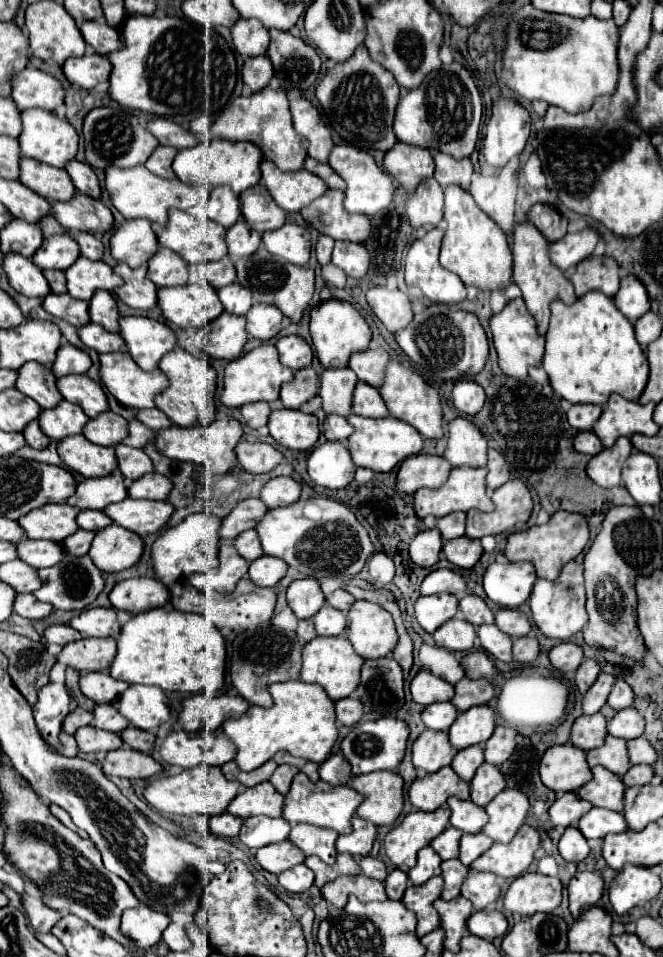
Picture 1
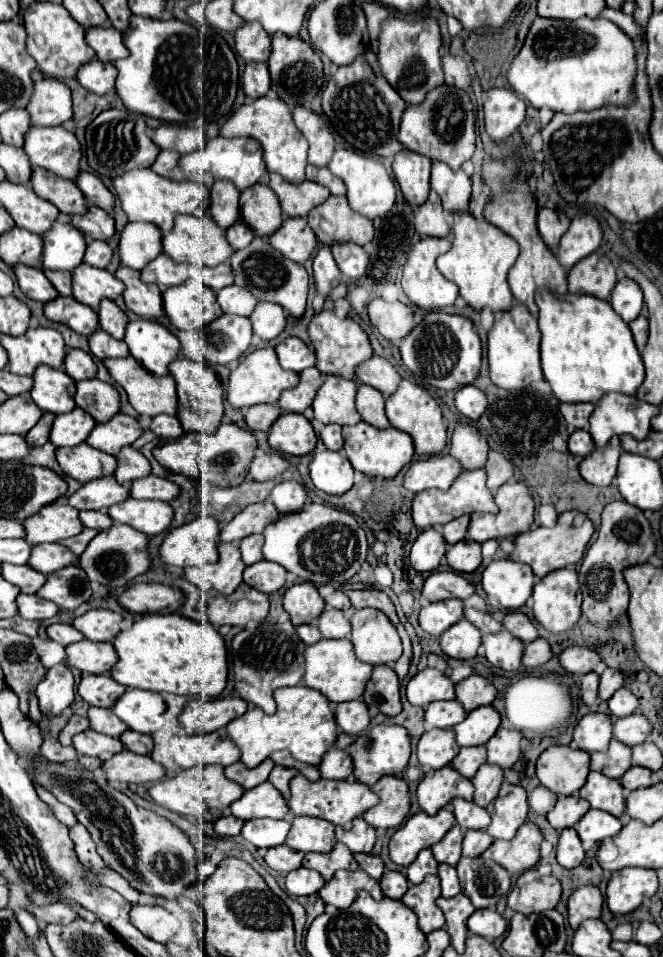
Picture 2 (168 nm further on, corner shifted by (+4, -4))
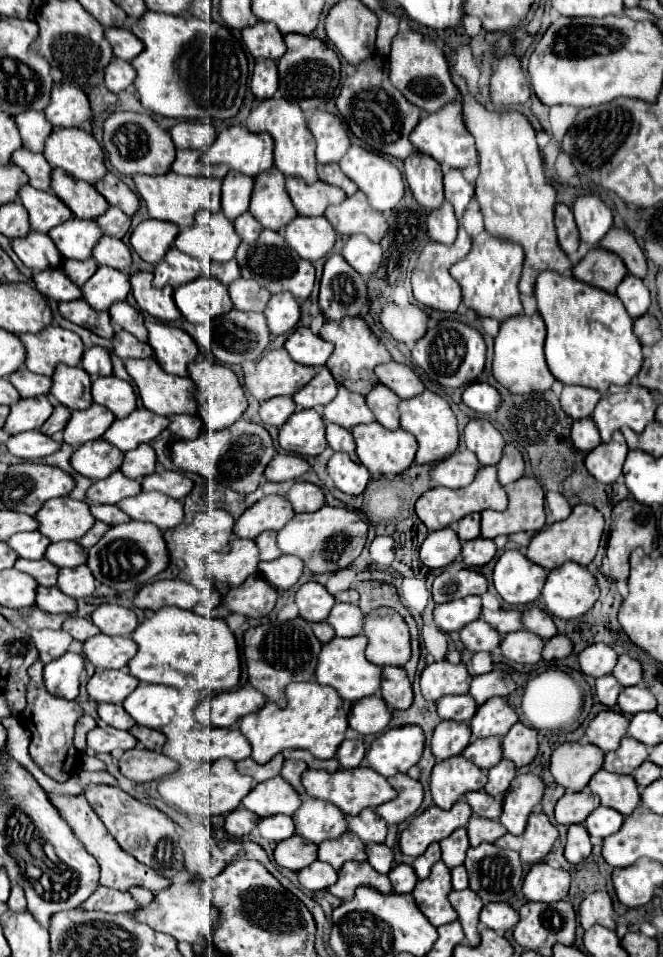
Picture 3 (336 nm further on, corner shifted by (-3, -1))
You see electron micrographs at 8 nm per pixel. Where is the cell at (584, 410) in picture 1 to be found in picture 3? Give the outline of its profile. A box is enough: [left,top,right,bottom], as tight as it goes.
[560,385,602,419]

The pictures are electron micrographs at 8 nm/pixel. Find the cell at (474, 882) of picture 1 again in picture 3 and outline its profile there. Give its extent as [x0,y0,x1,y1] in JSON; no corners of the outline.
[464,843,522,903]

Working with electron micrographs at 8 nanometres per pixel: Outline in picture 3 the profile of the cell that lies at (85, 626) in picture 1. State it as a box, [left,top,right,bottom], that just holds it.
[92,603,138,637]

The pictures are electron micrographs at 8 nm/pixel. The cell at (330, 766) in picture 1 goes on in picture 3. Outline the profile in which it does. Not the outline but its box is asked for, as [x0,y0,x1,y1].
[336,739,366,769]

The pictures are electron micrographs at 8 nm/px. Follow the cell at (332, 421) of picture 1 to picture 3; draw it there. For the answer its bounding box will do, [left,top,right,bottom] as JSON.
[326,425,356,453]

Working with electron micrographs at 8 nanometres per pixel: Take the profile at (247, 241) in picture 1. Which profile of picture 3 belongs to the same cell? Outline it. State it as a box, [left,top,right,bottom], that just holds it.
[234,213,262,243]

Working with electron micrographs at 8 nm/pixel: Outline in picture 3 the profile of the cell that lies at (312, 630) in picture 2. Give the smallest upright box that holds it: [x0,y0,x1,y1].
[312,621,334,643]

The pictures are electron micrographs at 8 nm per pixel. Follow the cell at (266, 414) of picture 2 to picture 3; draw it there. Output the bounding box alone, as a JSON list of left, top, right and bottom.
[260,397,296,427]

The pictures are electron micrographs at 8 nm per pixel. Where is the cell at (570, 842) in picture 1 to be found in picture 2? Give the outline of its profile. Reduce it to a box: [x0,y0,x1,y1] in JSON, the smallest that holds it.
[557,828,585,868]

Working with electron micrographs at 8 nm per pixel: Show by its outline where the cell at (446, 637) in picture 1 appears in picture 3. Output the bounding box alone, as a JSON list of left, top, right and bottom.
[460,619,502,653]

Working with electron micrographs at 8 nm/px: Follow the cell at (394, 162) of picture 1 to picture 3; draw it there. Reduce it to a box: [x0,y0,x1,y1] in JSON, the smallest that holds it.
[404,153,444,211]

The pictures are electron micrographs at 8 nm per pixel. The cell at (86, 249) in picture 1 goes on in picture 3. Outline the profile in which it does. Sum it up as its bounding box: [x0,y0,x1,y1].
[94,235,132,271]

